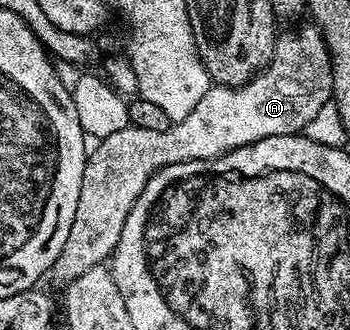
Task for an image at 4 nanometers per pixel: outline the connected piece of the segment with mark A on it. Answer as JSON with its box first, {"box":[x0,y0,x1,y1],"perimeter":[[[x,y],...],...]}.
{"box":[50,24,332,284],"perimeter":[[[315,24],[307,25],[300,26],[289,34],[281,33],[276,39],[272,61],[246,84],[209,85],[206,96],[198,100],[194,112],[190,112],[190,116],[186,116],[181,122],[168,125],[166,132],[150,132],[148,128],[130,124],[122,128],[122,132],[114,132],[111,136],[99,139],[96,147],[87,155],[82,172],[82,192],[78,192],[78,208],[74,208],[74,224],[70,224],[70,236],[66,236],[66,244],[58,260],[52,265],[50,278],[67,284],[82,276],[82,272],[90,272],[90,268],[105,265],[118,244],[118,236],[122,236],[122,224],[126,224],[126,216],[130,208],[134,208],[134,200],[138,200],[142,188],[146,188],[148,178],[163,166],[216,158],[228,150],[242,148],[270,136],[299,134],[305,129],[303,126],[310,125],[323,112],[324,105],[332,102],[332,65],[328,45],[324,43],[320,30]]]}

